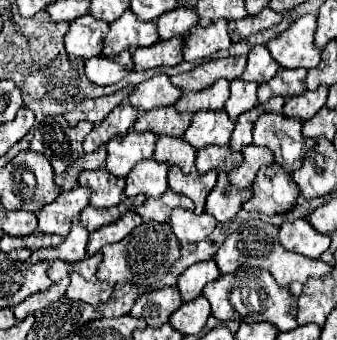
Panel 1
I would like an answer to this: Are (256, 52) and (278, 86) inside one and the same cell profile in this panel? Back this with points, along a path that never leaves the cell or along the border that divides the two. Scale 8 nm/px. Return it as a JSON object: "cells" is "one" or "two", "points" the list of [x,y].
{"cells":"two","points":[[258,85],[269,82],[271,78],[275,77],[275,74],[277,74],[280,68]]}

